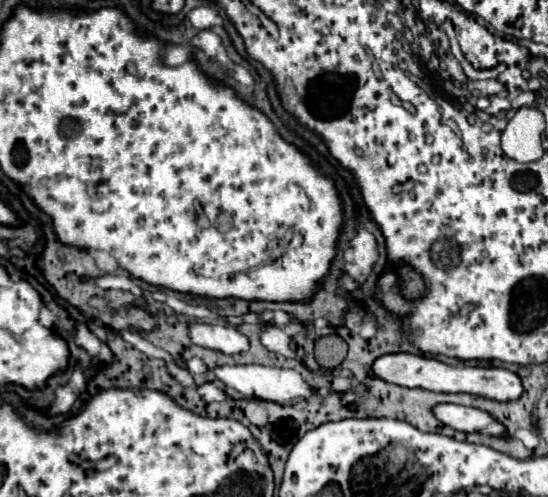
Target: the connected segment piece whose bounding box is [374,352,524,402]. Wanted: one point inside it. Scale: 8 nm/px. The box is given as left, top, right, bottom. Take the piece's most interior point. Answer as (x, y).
(498, 384)

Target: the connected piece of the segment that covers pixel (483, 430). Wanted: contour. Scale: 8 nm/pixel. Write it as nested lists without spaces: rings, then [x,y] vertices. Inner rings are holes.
[[[438,404],[434,408],[436,418],[460,432],[478,432],[478,434],[488,434],[492,438],[508,438],[508,430],[504,424],[496,424],[488,412],[480,412],[480,408],[472,406],[460,406],[460,404]]]

